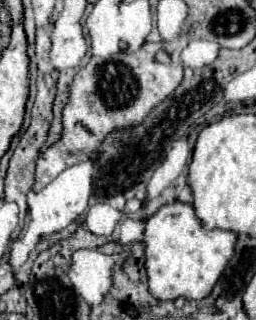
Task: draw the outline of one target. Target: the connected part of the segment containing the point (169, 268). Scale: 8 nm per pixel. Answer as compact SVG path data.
M179 200L161 206L151 218L145 220L143 246L145 246L145 272L149 292L157 300L175 300L185 296L199 300L209 296L211 288L221 278L221 272L233 256L237 236L225 230L203 230L197 222L191 204Z

